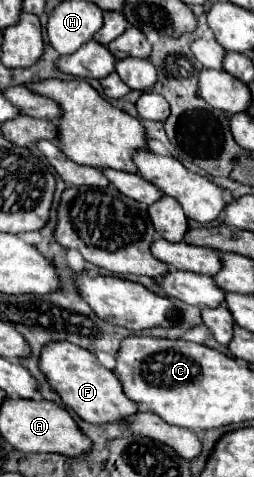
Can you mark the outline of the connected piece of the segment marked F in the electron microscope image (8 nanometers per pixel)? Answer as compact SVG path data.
M48 344L40 356L40 368L46 374L50 386L60 394L64 404L74 410L84 422L90 424L118 424L138 412L138 406L122 392L120 380L114 372L106 370L92 352L76 348L74 344Z

